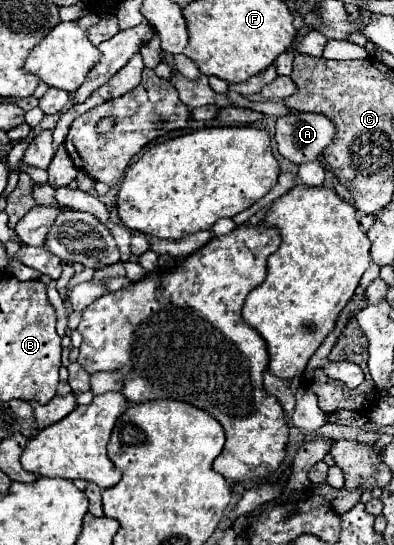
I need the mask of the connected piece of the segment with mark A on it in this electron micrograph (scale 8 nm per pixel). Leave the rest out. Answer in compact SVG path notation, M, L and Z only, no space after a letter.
M292 112L276 122L278 152L294 164L318 160L322 150L334 140L334 124L324 114Z

